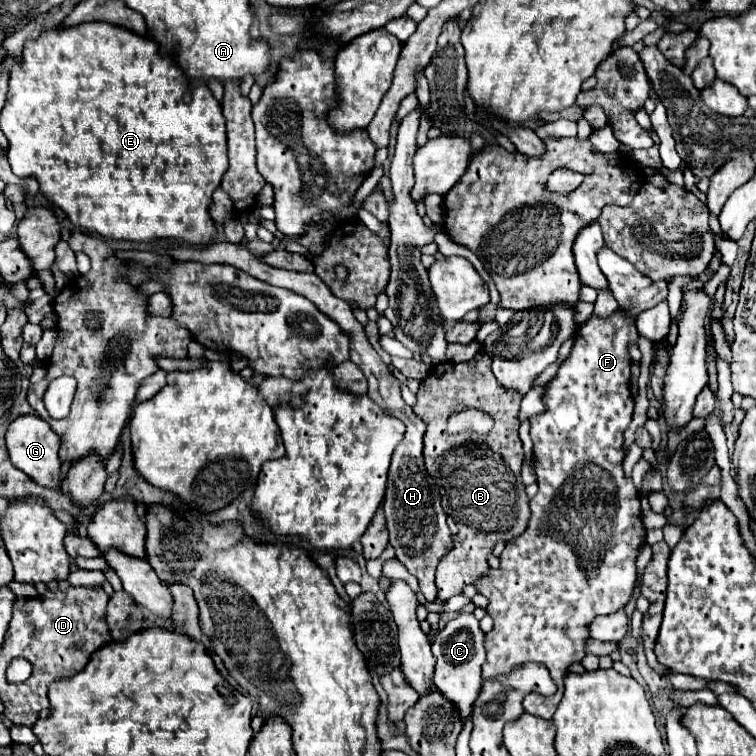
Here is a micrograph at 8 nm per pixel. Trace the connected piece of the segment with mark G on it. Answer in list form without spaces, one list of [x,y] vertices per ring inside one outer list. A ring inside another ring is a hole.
[[[25,414],[25,416],[17,416],[9,426],[7,426],[7,434],[5,434],[5,442],[7,442],[7,450],[9,450],[9,458],[11,462],[23,470],[27,476],[31,476],[37,484],[45,486],[45,488],[53,488],[59,490],[61,478],[59,478],[59,436],[57,432],[39,416],[35,414]]]

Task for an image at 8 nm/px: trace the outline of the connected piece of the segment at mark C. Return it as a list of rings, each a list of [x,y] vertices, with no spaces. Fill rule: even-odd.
[[[459,612],[457,618],[445,624],[443,630],[437,632],[433,640],[433,654],[437,658],[435,666],[435,676],[433,682],[435,686],[451,700],[461,712],[461,718],[467,718],[475,698],[481,692],[481,666],[485,662],[485,632],[479,628],[479,620],[469,614],[469,612]]]

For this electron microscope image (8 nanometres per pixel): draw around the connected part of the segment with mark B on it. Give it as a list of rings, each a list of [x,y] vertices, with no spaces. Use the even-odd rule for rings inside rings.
[[[477,354],[463,364],[437,364],[431,374],[421,382],[415,414],[427,424],[423,458],[427,472],[443,490],[443,510],[457,522],[459,532],[453,536],[453,548],[439,560],[435,572],[437,597],[448,600],[461,594],[467,584],[475,584],[491,568],[487,556],[499,540],[511,540],[519,536],[529,522],[529,498],[521,482],[523,448],[519,440],[519,412],[521,394],[505,388],[491,372],[491,358]],[[459,408],[481,408],[495,420],[491,436],[449,434],[445,430],[447,416]],[[491,468],[491,472],[487,472]]]

